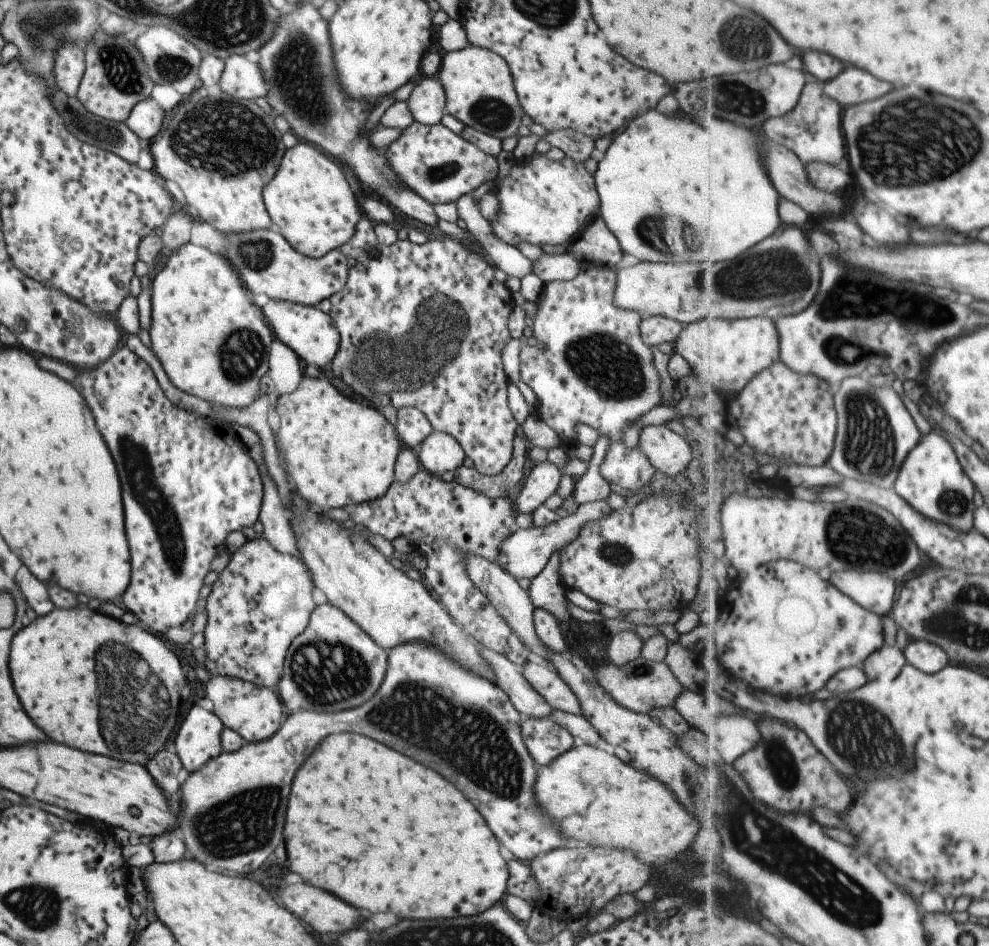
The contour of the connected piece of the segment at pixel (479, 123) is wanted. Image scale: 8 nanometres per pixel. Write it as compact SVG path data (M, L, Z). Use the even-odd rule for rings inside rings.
M465 44L465 48L445 52L433 78L445 94L444 113L462 124L497 138L499 141L517 135L524 115L517 103L509 68L501 56L489 50Z

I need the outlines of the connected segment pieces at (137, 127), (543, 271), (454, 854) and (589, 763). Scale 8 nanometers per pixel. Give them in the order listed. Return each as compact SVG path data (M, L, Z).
M148 97L133 106L124 124L141 143L148 144L159 132L163 113L160 102Z
M568 250L561 254L542 251L541 257L533 262L532 272L537 278L541 278L544 284L553 281L569 281L577 275L581 264L575 261Z
M337 734L337 736L327 736L313 754L307 756L305 764L295 772L293 782L291 782L291 792L287 800L287 810L285 810L285 826L283 826L283 842L285 842L285 861L283 868L288 874L297 874L303 882L313 884L317 888L323 888L337 898L345 900L347 904L367 910L371 914L375 912L393 912L399 914L401 918L455 918L455 916L471 916L480 914L487 908L499 903L507 884L507 862L505 854L499 854L499 842L495 836L489 832L487 824L481 820L477 814L475 806L461 794L453 784L443 780L439 774L433 770L425 768L423 764L417 764L415 760L387 748L385 744L379 744L367 736L359 734Z
M585 744L573 746L569 751L553 760L547 766L539 767L537 780L535 780L535 800L537 806L553 820L557 830L569 840L569 847L613 848L627 850L639 854L637 858L645 864L656 868L665 860L671 860L675 856L667 854L681 854L693 840L693 834L697 832L697 822L693 816L689 816L669 794L669 790L653 780L651 776L633 770L631 766L623 764L615 756Z

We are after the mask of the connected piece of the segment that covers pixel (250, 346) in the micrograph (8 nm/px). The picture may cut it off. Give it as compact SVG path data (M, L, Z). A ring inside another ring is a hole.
M187 243L160 261L152 274L149 292L149 350L161 362L163 372L176 389L205 400L207 404L237 410L244 409L260 397L263 389L259 380L269 368L268 358L273 336L261 311L249 300L250 293L243 288L235 270L224 256Z

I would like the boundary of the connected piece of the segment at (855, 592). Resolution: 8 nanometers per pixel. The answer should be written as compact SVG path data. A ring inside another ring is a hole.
M834 572L831 582L861 606L881 616L890 614L896 603L895 580L884 572Z

